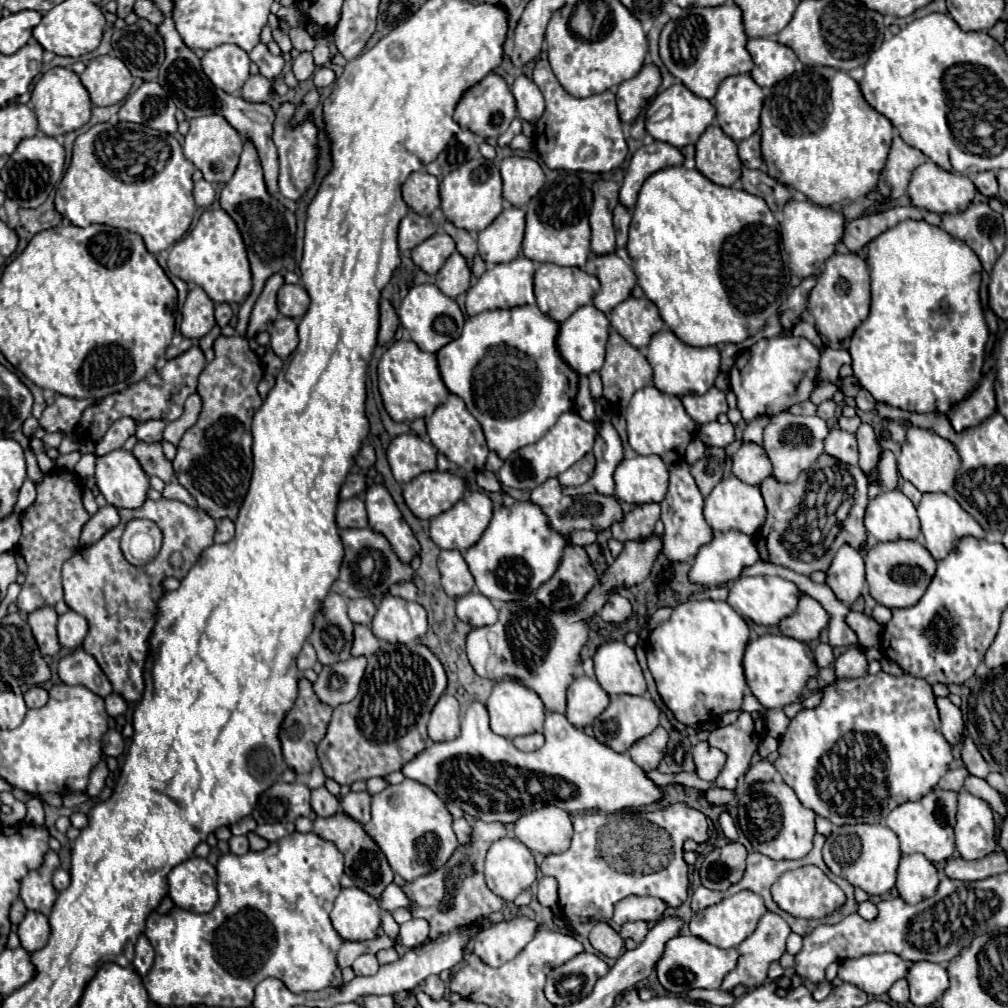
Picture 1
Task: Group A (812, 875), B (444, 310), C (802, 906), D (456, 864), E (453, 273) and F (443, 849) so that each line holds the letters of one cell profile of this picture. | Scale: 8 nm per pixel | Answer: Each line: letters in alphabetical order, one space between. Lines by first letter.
A C
B
D
E
F

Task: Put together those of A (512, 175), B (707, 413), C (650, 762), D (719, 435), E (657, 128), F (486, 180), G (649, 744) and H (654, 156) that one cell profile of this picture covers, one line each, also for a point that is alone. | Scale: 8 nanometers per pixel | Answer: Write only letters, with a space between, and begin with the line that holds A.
A
B
C G
D
E
F
H

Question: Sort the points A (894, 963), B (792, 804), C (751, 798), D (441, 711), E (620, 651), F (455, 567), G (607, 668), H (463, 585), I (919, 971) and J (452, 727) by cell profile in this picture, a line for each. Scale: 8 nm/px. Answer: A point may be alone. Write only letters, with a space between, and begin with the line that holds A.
A
B C
D J
E G
F H
I

